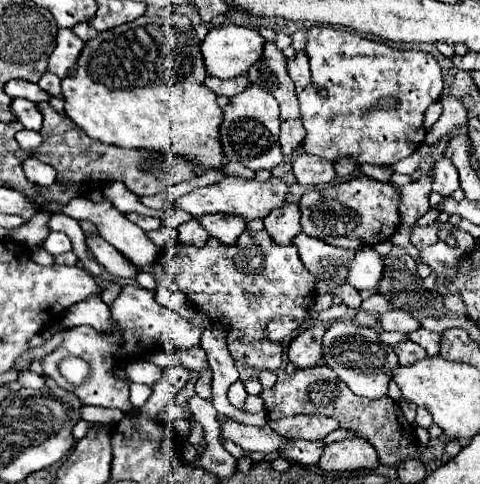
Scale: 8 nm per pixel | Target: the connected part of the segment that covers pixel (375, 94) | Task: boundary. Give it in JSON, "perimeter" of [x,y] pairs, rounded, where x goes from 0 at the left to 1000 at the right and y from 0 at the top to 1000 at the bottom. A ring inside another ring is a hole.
{"perimeter":[[[652,52],[640,60],[640,93],[635,110],[648,130],[648,176],[623,192],[623,221],[631,233],[631,258],[640,267],[640,283],[631,291],[631,312],[644,320],[673,324],[681,333],[702,333],[710,324],[731,324],[744,337],[773,341],[823,341],[827,333],[852,324],[881,291],[885,262],[881,238],[890,221],[915,209],[923,192],[919,143],[902,114],[881,105],[831,105],[806,97],[802,89],[769,85],[748,76],[748,68],[731,68],[731,60],[698,60],[694,52]],[[660,184],[681,184],[685,200],[669,200]],[[819,196],[831,205],[823,225],[781,225],[777,217],[802,200]]]}

